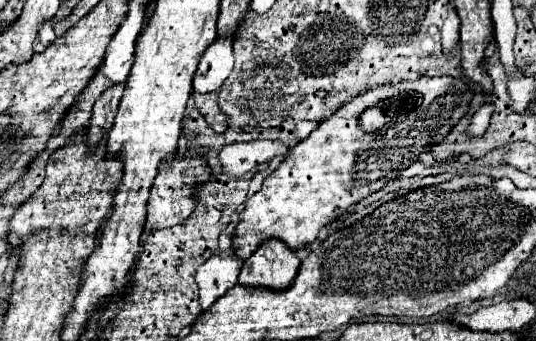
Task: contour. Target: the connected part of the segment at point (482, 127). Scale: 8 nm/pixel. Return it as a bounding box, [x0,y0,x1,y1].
[467,101,495,137]

